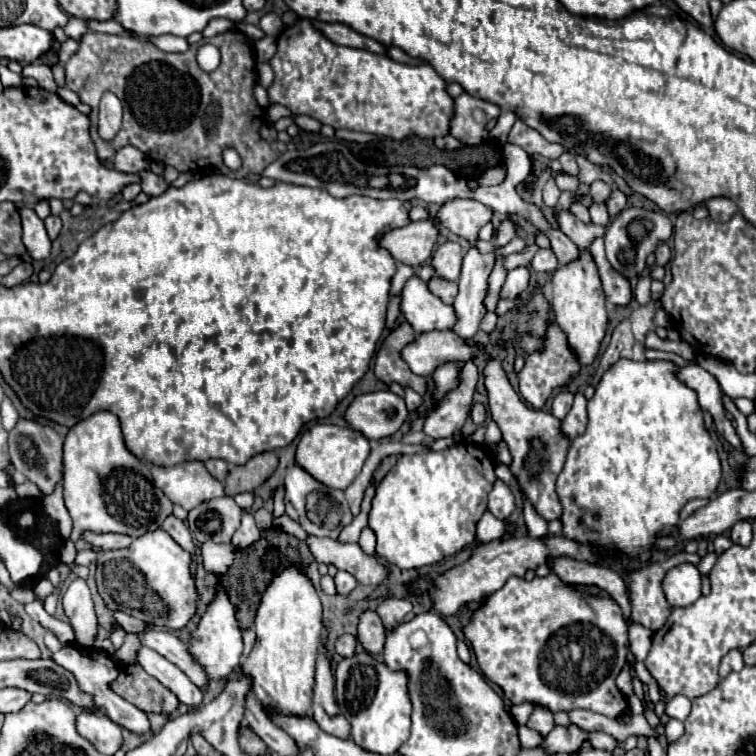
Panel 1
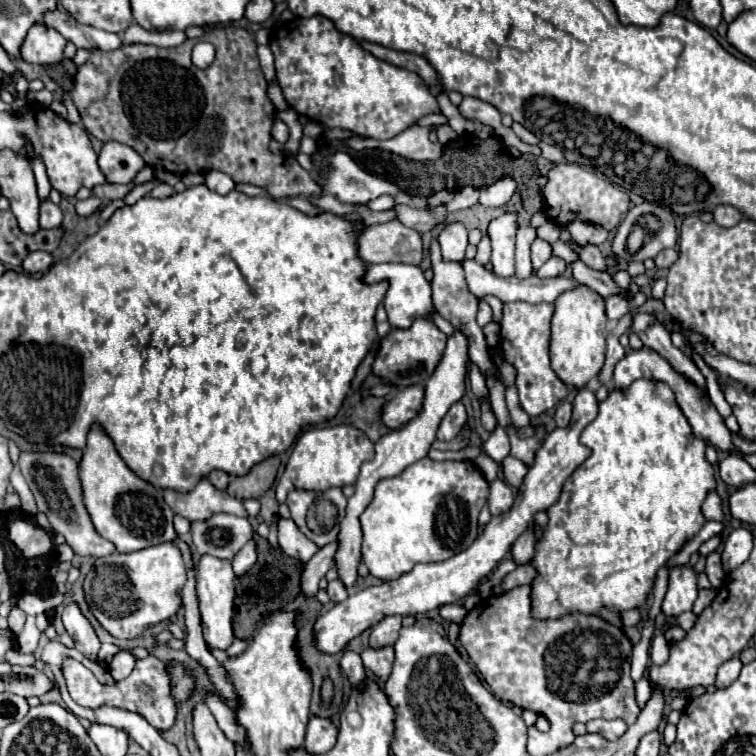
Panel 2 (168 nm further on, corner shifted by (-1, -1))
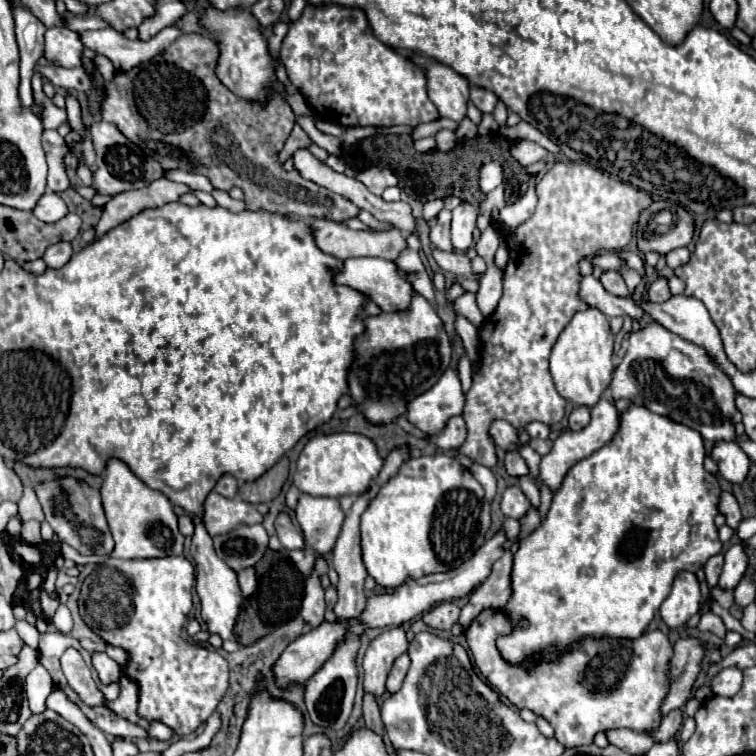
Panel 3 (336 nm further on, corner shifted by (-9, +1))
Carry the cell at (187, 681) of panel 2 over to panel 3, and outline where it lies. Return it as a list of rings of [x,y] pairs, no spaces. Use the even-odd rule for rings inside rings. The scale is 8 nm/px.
[[[108,557],[100,563],[82,583],[78,609],[86,625],[98,633],[108,645],[120,647],[128,653],[124,673],[138,685],[138,713],[146,721],[160,721],[168,725],[176,735],[190,735],[202,725],[214,711],[228,689],[228,663],[210,649],[190,645],[182,639],[182,627],[188,621],[192,609],[194,567],[186,557],[162,557],[142,561],[122,561]]]

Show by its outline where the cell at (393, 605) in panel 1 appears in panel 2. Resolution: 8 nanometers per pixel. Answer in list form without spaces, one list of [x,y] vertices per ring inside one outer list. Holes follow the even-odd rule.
[[[388,615],[382,621],[378,621],[372,627],[372,635],[370,635],[370,647],[384,647],[396,641],[396,635],[402,627],[402,617],[400,615]]]

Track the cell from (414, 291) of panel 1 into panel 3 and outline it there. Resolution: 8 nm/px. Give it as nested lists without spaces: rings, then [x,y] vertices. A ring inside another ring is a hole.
[[[352,257],[344,261],[344,267],[332,277],[336,285],[348,285],[356,291],[360,291],[364,297],[374,301],[382,311],[400,311],[408,309],[408,301],[412,297],[412,285],[396,271],[396,265],[392,261],[374,259],[374,257]]]

